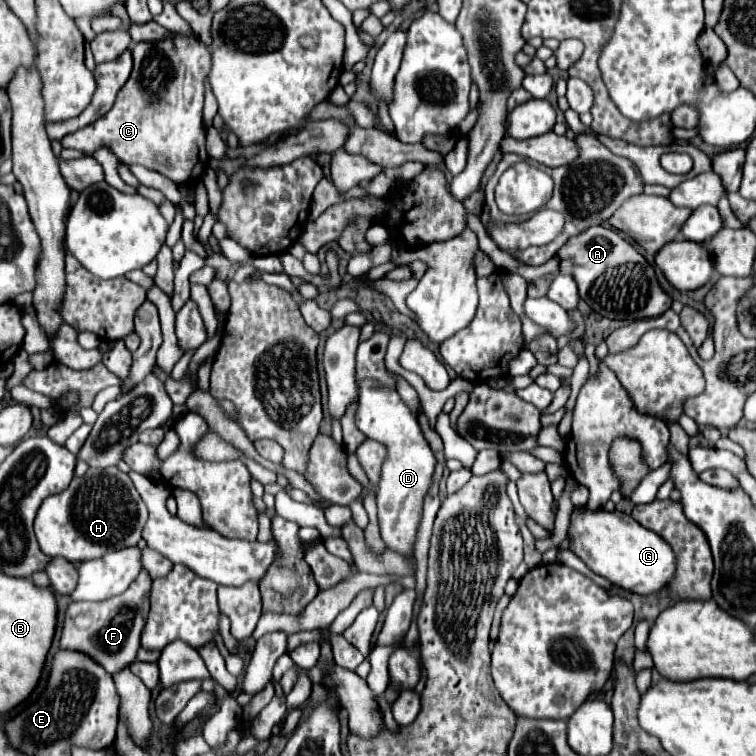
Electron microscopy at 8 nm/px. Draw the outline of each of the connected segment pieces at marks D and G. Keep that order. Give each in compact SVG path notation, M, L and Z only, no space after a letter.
M361 381L359 385L359 407L355 415L357 427L369 437L387 447L387 459L383 463L379 491L377 491L377 507L379 507L379 527L381 537L387 549L401 553L403 557L413 557L413 541L417 527L421 523L423 499L429 491L435 455L421 433L421 427L415 415L409 411L405 401L399 397L395 389L379 387L377 381Z
M575 507L571 513L569 541L571 551L575 551L577 557L583 557L583 563L593 573L639 595L649 595L661 587L667 587L675 571L675 555L665 539L641 527L631 515L621 511L597 509L589 513L585 507Z

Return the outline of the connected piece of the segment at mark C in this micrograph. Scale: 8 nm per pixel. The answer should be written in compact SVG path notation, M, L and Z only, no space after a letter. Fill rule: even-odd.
M177 33L173 39L133 45L133 71L115 105L93 125L65 135L61 145L79 149L83 155L107 145L127 165L137 163L159 171L177 185L197 181L209 165L203 129L203 79L207 71L209 51L195 35L183 37ZM157 155L167 157L169 165L157 165Z

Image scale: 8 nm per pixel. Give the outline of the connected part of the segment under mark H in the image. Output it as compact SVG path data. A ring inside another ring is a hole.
M117 467L113 469L89 469L83 477L75 477L71 485L43 501L43 505L37 511L35 517L35 535L39 541L39 547L45 555L49 557L63 557L67 561L89 561L103 557L107 551L117 551L125 549L131 545L137 545L141 539L143 525L147 521L147 507L141 501L133 481L129 479L127 473L119 471Z

